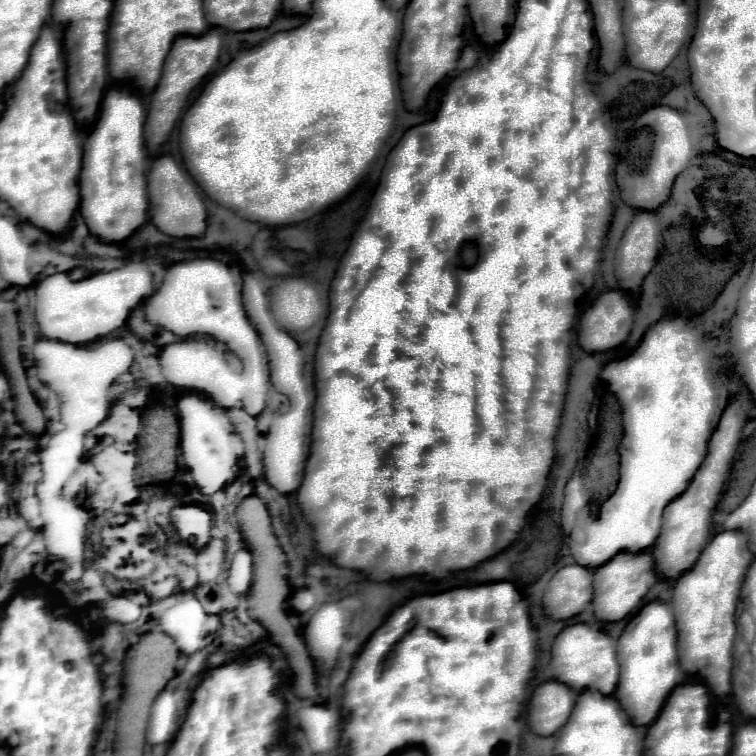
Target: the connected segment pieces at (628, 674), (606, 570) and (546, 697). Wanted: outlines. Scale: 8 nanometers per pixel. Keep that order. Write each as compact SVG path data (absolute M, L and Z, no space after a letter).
M652 600L642 606L642 610L626 624L624 632L618 638L618 662L620 662L620 680L614 690L616 698L624 702L624 710L636 718L640 724L650 724L652 718L660 712L664 698L672 692L672 686L678 686L684 680L684 672L678 662L676 652L676 622L670 602Z
M646 548L638 554L618 552L614 558L604 562L602 566L598 566L596 574L594 574L594 600L592 600L596 618L604 620L604 622L618 622L618 620L626 618L628 614L632 614L640 606L646 592L656 582L656 576L658 576L658 572L654 568L654 554L650 548Z
M550 680L540 684L528 706L530 728L540 736L550 736L568 722L568 714L572 714L572 706L576 704L576 692L558 682Z

